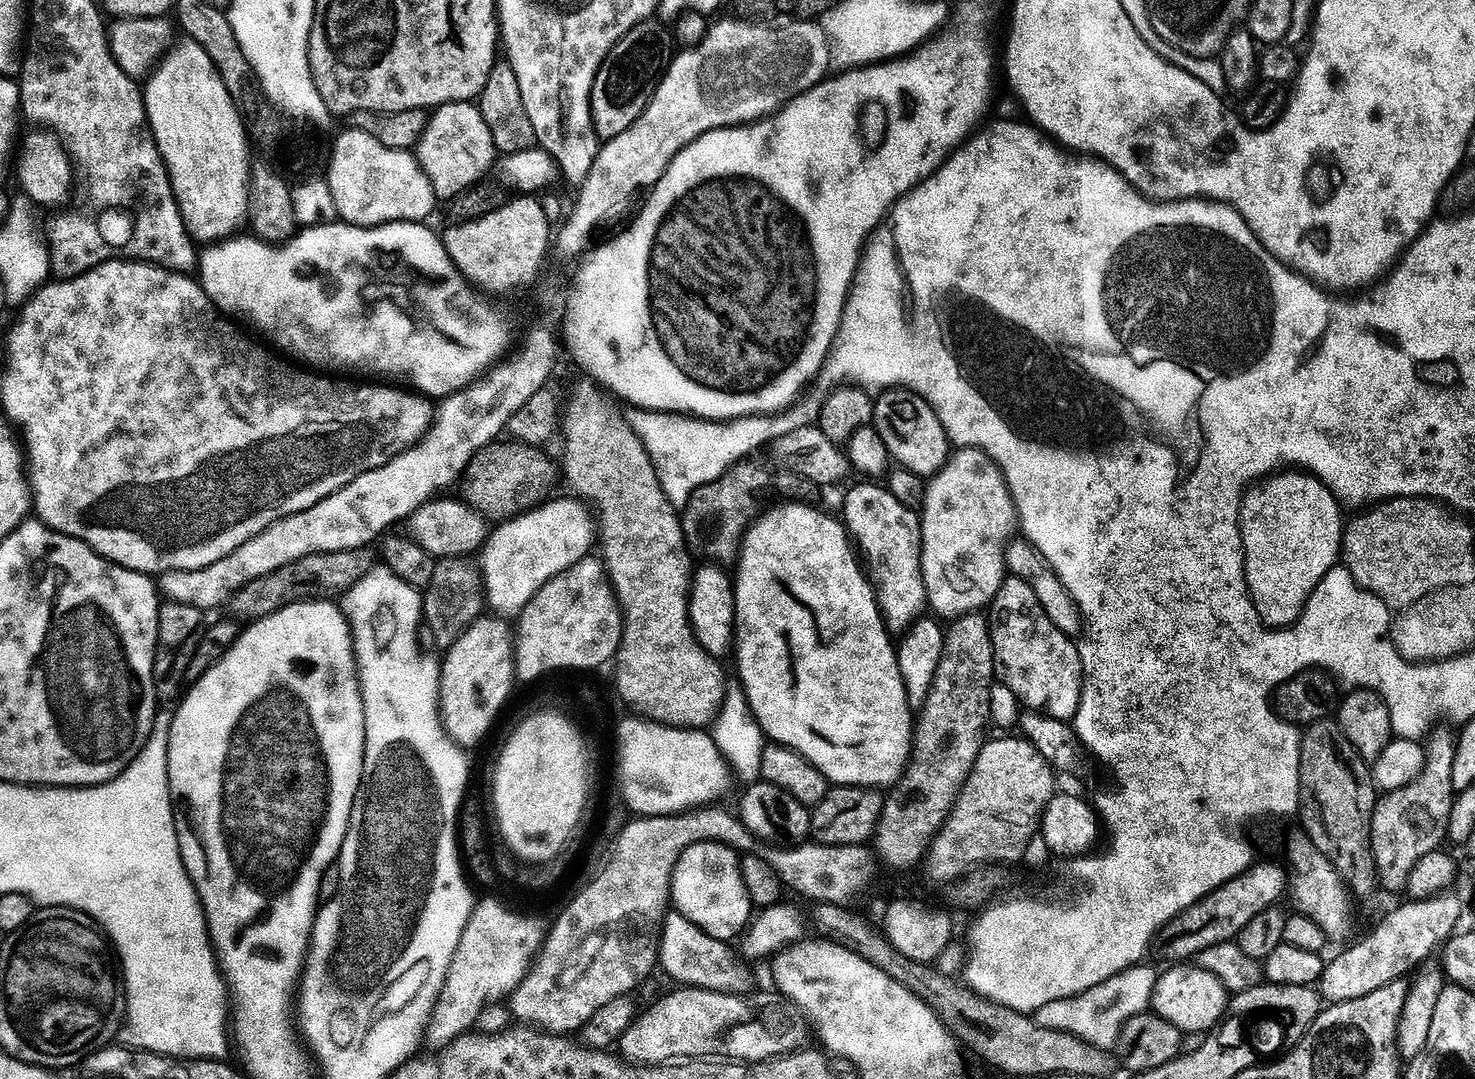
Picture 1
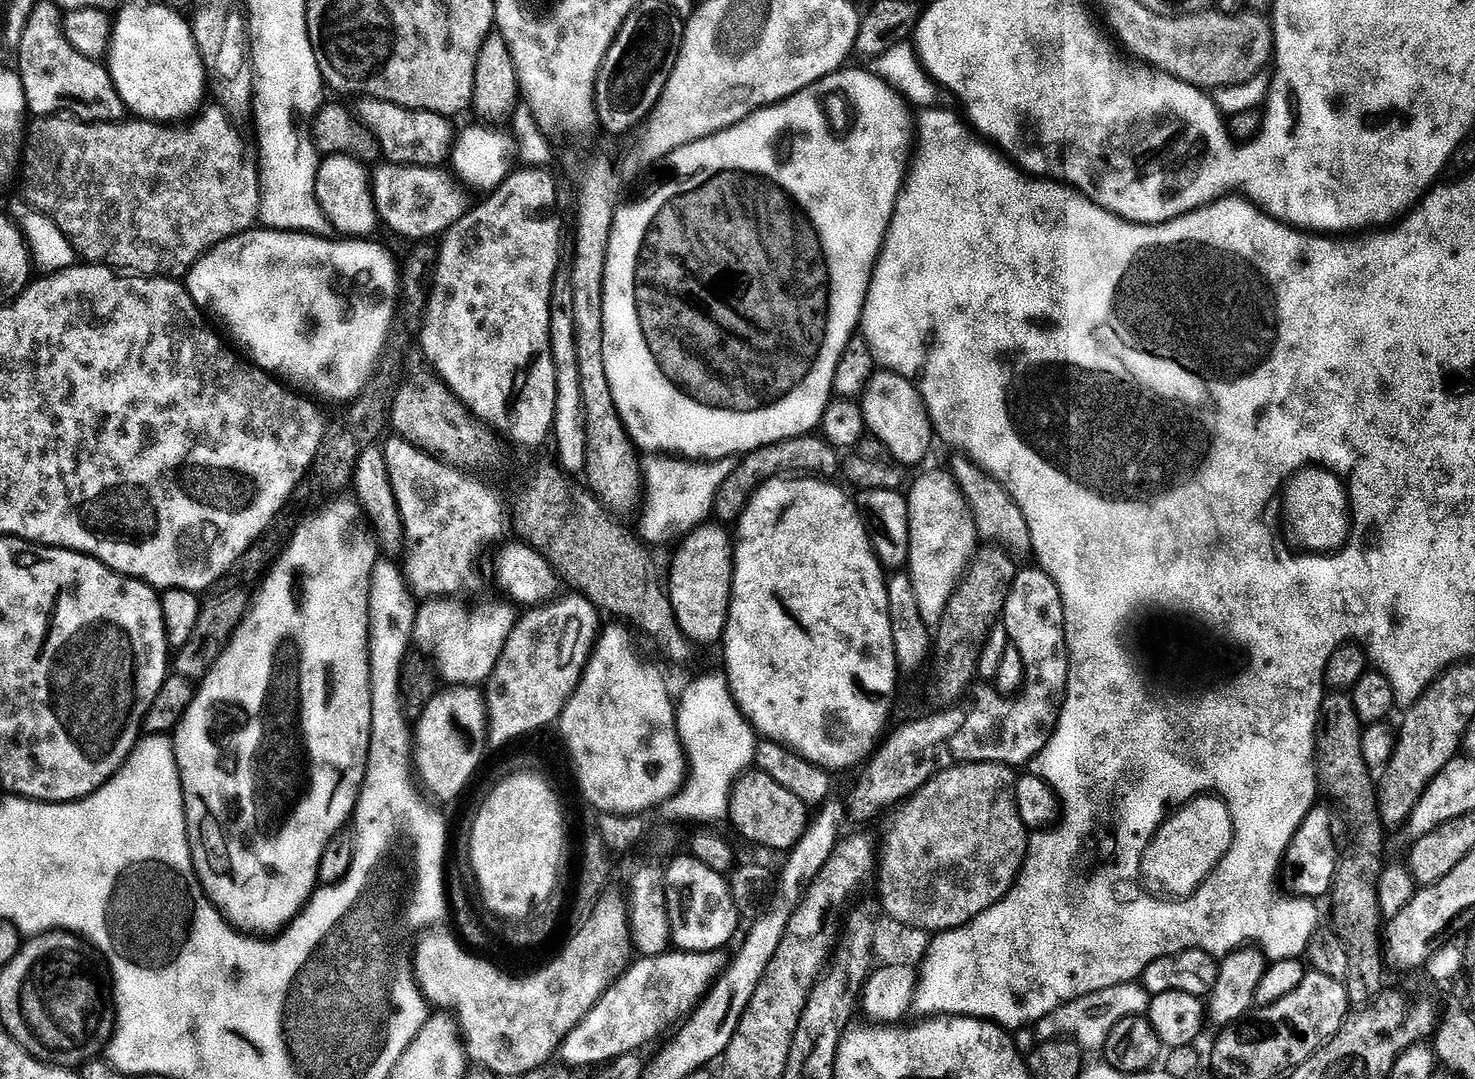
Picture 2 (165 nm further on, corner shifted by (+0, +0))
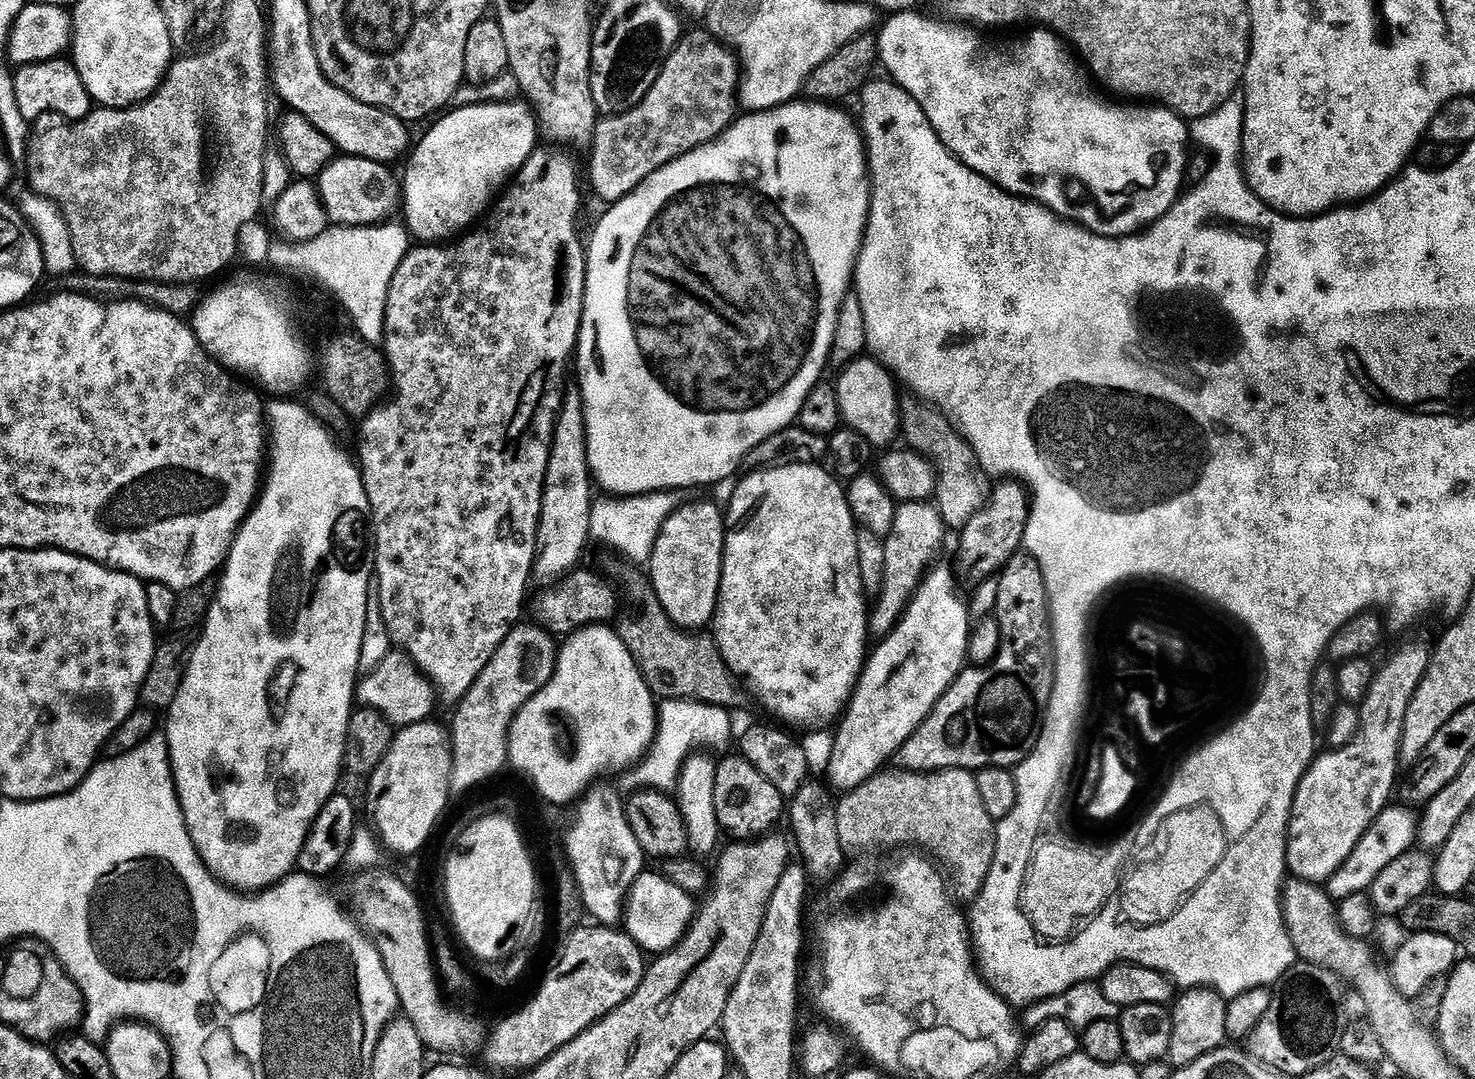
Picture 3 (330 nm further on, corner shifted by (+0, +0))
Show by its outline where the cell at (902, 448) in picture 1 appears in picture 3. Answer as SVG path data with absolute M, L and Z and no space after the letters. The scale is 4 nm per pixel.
M875 358L853 360L841 372L844 373L841 374L840 380L835 381L835 386L843 423L865 436L872 443L873 449L887 449L892 444L891 440L901 431L902 400L901 397L896 397L897 381L892 373Z

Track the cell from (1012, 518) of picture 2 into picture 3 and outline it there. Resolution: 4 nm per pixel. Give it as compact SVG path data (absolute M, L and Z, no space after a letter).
M905 399L900 409L900 427L903 436L908 438L907 447L927 456L935 465L937 477L934 503L949 529L962 529L968 519L988 501L988 494L994 487L993 481L978 462L967 438L948 421L947 416L935 406L925 406L912 400Z

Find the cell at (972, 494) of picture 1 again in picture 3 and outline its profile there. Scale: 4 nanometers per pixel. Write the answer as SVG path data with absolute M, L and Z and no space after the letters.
M910 501L901 503L896 509L894 526L884 540L884 562L882 565L882 580L880 601L874 604L874 612L884 616L888 612L889 621L895 622L904 615L905 608L913 594L920 586L929 568L933 567L936 555L944 544L946 525L940 516L940 509L935 503L925 501Z

